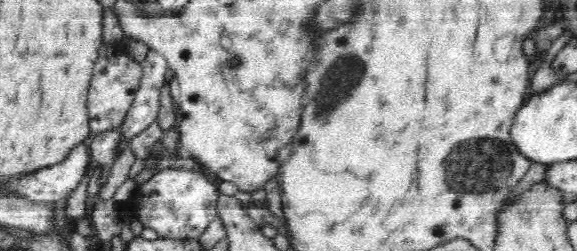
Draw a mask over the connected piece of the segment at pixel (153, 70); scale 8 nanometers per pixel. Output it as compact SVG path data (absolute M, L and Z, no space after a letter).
M149 50L145 61L140 66L140 87L124 125L120 127L127 141L157 122L160 90L166 84L165 73L167 73L168 63L164 55Z

